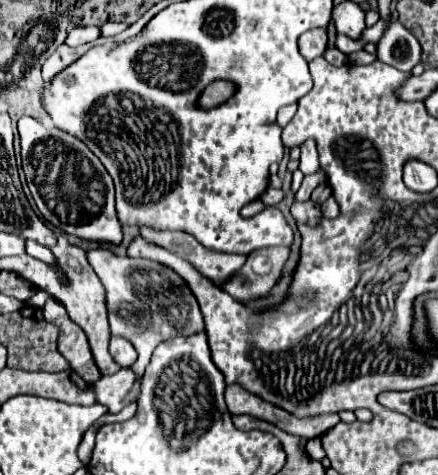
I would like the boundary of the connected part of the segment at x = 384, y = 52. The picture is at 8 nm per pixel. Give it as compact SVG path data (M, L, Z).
M393 22L377 42L377 58L403 72L411 72L421 62L421 46L407 28Z

